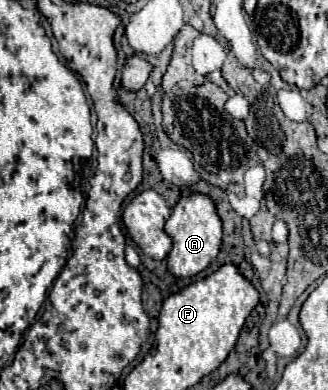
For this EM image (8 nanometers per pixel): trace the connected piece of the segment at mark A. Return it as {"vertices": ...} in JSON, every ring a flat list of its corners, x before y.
{"vertices":[[191,192,187,196,181,196,175,208,171,210,171,216,165,224,165,232,173,238,173,250,169,252,167,258,171,274,187,278,205,270,221,248,221,218,217,214,213,198,201,192]]}

